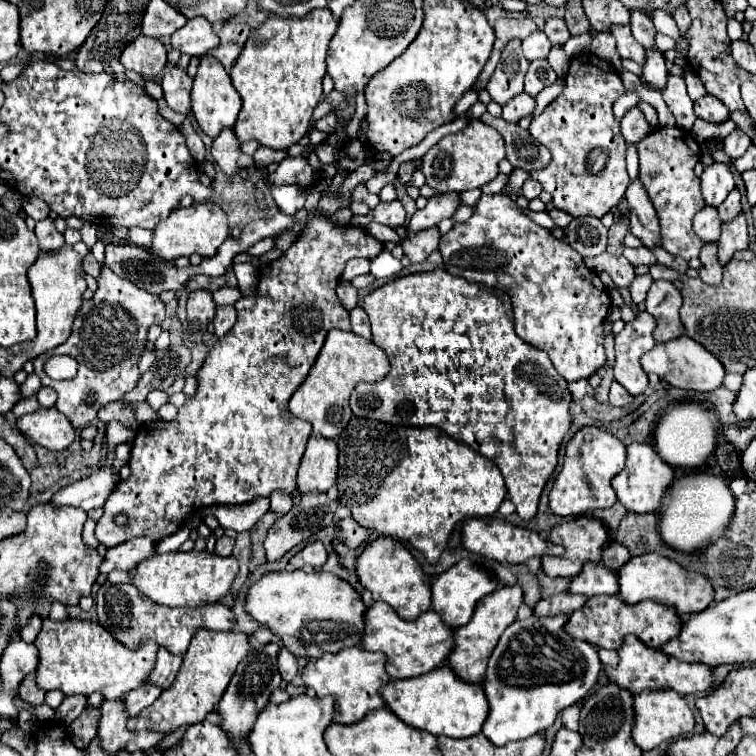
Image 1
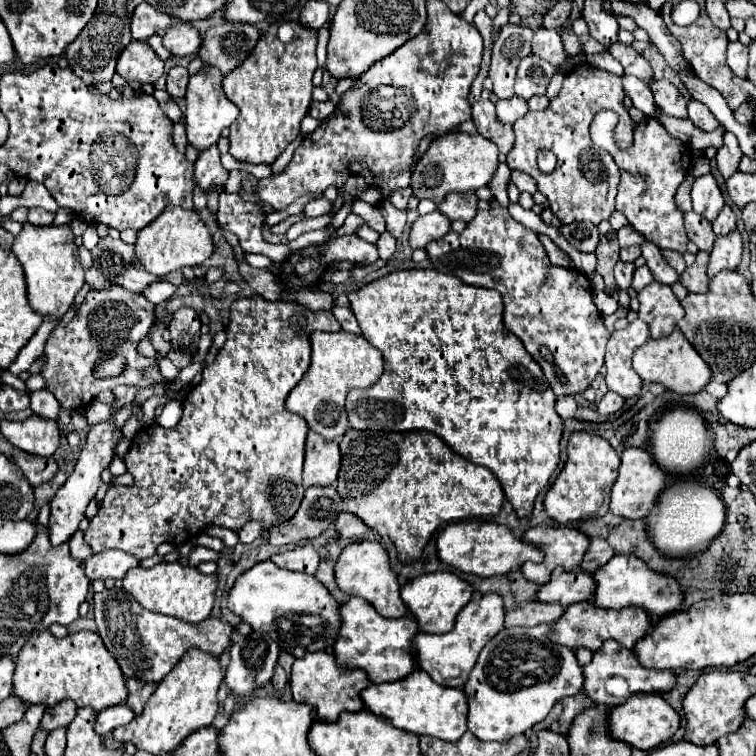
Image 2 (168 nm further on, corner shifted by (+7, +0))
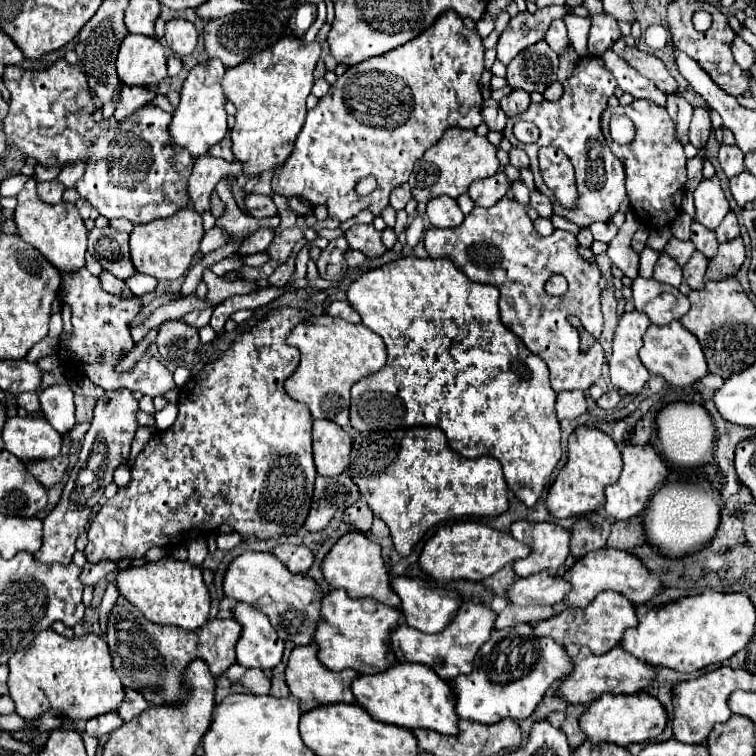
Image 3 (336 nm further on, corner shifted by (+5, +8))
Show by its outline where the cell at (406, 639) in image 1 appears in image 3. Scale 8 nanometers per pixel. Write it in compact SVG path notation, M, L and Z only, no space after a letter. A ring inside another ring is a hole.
M332 589L322 601L322 619L314 641L318 643L318 659L332 671L356 669L358 673L382 673L388 665L396 665L398 657L390 647L392 631L402 623L402 611L382 605L376 599L352 599L346 589Z

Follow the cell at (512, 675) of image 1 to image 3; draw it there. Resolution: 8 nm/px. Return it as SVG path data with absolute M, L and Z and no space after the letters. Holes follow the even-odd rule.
M520 623L520 625L512 625L508 629L496 629L492 633L492 637L478 651L472 673L460 675L452 681L452 689L456 695L456 713L460 719L478 721L482 725L492 725L506 717L510 717L514 721L528 719L534 713L534 709L538 707L538 703L542 701L544 693L552 687L552 683L566 679L572 671L574 671L574 663L572 663L572 657L568 657L566 649L562 645L558 645L556 641L552 641L550 637L536 637L532 625Z

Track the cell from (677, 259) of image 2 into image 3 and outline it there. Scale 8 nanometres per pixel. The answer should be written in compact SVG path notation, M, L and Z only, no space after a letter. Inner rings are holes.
M672 237L666 243L666 247L664 247L664 253L668 253L670 257L674 257L680 265L684 265L692 257L694 251L696 251L696 247L692 245L692 241L680 241L676 237Z

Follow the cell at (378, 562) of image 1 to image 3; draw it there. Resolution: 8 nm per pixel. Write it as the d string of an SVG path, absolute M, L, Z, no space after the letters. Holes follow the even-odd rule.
M350 531L336 541L336 545L330 549L330 553L322 561L322 573L324 573L324 579L332 587L346 589L350 593L350 597L356 597L356 599L374 597L388 607L400 605L400 597L390 587L390 575L388 575L382 555L380 555L380 545L370 541L360 531Z

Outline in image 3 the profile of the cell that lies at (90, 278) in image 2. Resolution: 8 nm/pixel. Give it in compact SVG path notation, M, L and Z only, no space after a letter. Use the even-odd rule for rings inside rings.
M102 271L98 279L100 279L100 283L102 283L102 287L104 287L106 291L110 291L110 293L114 293L114 295L122 295L122 297L132 297L132 291L128 289L128 285L126 285L122 279L114 277L112 273Z

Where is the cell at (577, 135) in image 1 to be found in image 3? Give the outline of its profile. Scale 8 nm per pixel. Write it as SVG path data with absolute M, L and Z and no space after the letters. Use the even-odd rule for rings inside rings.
M582 57L570 79L564 81L564 93L558 101L542 101L542 103L530 103L530 107L508 119L508 125L504 129L506 139L514 145L520 147L528 153L530 157L530 171L534 173L534 181L538 191L548 195L554 205L554 213L560 217L566 217L568 221L576 223L578 227L592 225L596 221L608 221L610 215L614 215L620 207L620 203L626 197L626 187L624 187L624 167L622 161L610 151L610 147L604 141L604 135L600 131L600 113L608 105L608 97L614 95L616 89L616 79L614 75L604 67L604 61L600 57ZM516 121L532 121L540 129L540 139L534 145L524 145L516 141L512 127ZM544 145L552 145L562 149L568 159L574 163L576 171L576 185L578 185L578 199L574 209L566 209L558 203L554 193L544 185L540 169L538 169L538 149Z

